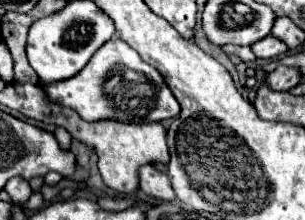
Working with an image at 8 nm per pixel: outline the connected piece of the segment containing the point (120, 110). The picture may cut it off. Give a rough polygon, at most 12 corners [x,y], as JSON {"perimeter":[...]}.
{"perimeter":[[118,37],[44,85],[86,121],[180,115],[160,71]]}

